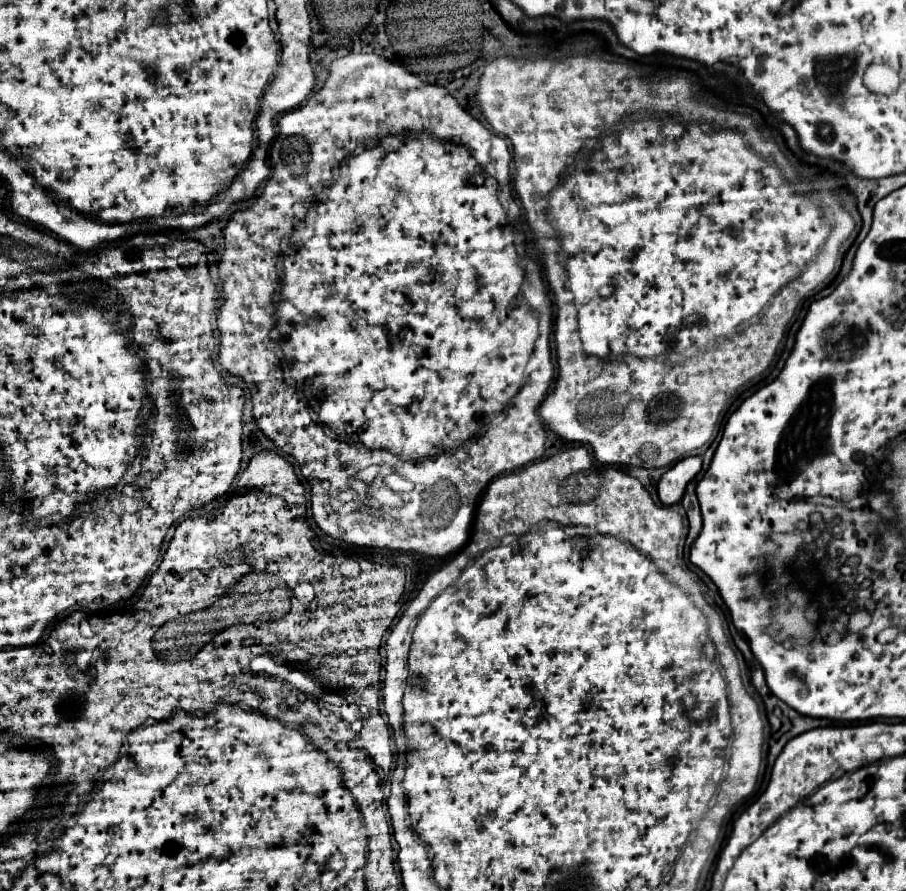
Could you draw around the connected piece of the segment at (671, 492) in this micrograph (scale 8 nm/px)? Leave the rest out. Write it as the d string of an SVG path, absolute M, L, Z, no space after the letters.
M685 457L663 473L657 491L663 505L675 505L681 501L687 483L701 471L701 457Z

